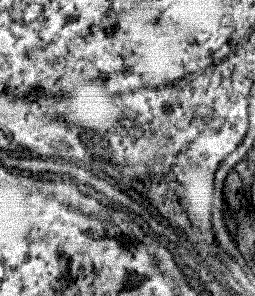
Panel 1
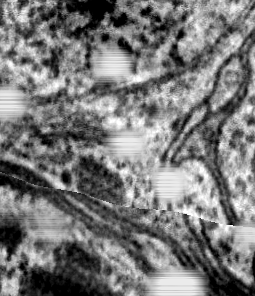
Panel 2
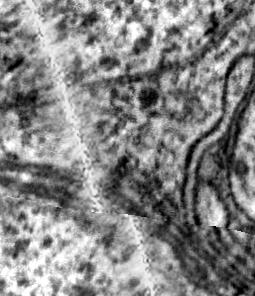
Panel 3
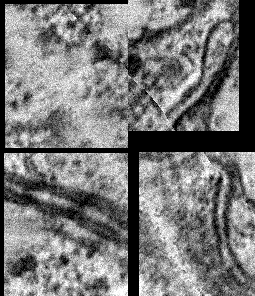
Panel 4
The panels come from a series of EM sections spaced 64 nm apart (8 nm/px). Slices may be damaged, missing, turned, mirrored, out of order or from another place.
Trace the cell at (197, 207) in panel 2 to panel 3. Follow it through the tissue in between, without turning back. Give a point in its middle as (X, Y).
(212, 215)

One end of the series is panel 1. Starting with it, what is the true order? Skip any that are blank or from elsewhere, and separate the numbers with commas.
1, 3, 4, 2

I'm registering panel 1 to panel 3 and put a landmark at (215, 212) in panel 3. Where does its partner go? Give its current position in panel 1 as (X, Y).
(234, 222)

